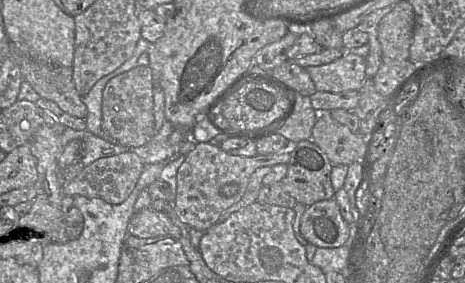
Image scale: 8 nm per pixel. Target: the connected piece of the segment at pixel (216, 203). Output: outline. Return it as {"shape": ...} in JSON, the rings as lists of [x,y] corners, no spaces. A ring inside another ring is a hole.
{"shape":[[[196,142],[183,158],[176,174],[176,190],[173,212],[180,222],[191,229],[206,231],[213,226],[220,213],[237,202],[251,174],[258,168],[287,164],[297,143],[289,143],[278,152],[257,154],[252,157],[233,155],[223,151],[220,146],[209,142]]]}

